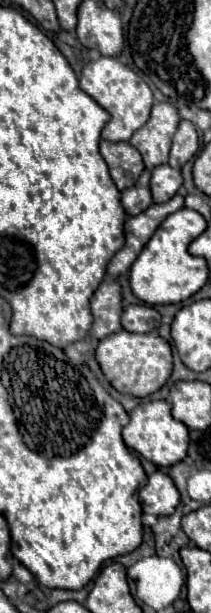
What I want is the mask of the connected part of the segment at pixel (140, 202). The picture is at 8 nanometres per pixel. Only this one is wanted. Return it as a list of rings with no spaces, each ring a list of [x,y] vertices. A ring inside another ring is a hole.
[[[146,169],[140,179],[136,181],[134,187],[122,191],[122,205],[126,209],[128,215],[138,215],[144,209],[148,209],[152,205],[152,195],[148,189],[148,179],[150,179],[150,171]]]

